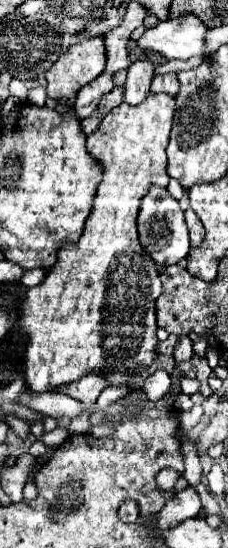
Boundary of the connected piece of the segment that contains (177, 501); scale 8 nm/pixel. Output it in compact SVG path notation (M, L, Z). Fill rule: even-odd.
M193 487L177 491L171 499L167 499L163 511L155 515L157 529L165 531L167 527L173 527L175 523L181 523L183 519L197 517L199 511L201 511L201 501L199 501L199 495L195 493Z

